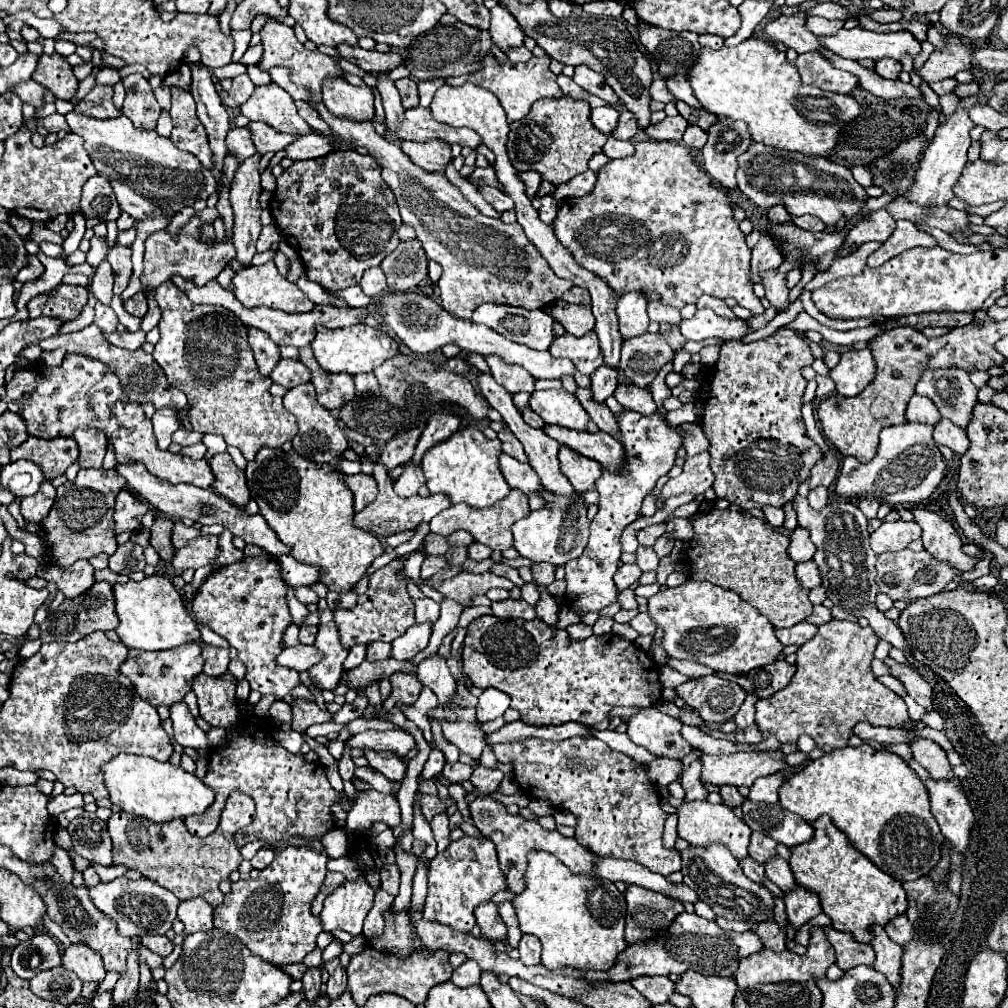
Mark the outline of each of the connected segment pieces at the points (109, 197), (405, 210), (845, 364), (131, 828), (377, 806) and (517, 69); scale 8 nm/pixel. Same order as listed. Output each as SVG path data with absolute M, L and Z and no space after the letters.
M96 174L84 184L80 210L86 218L98 218L104 222L116 220L120 216L120 206L112 194L108 178Z
M324 104L316 106L318 114L328 122L336 136L350 146L364 146L370 156L382 166L382 178L392 188L404 224L412 224L416 238L422 242L426 256L442 266L438 280L442 306L456 318L470 320L472 312L484 304L510 304L526 310L544 308L554 300L560 300L572 282L558 278L548 262L540 256L520 230L520 224L504 224L496 218L480 214L460 190L448 182L444 172L424 172L400 150L396 142L376 134L372 122L350 122L334 118Z
M868 348L846 350L836 368L830 370L830 378L836 382L836 392L840 396L856 396L874 378L872 352Z
M232 792L228 796L218 828L206 838L192 836L180 818L168 824L152 824L128 812L118 812L112 814L108 820L108 832L114 842L114 864L138 870L142 876L174 892L180 900L202 896L212 908L218 908L224 900L224 894L218 888L220 882L228 880L230 872L234 872L242 862L242 854L234 842L234 834L252 820L254 802L242 792Z
M354 778L354 786L364 786L364 794L358 796L354 808L348 812L346 828L352 832L366 832L374 822L386 822L392 830L400 826L400 804L394 796L386 796L366 786L366 782Z
M486 56L484 58L484 68L474 72L474 74L466 74L466 76L458 76L458 78L450 78L448 86L460 86L464 82L472 82L476 86L482 86L486 90L490 90L502 104L504 112L508 114L508 122L516 122L520 118L524 118L532 104L540 98L560 98L562 96L562 90L560 86L556 84L556 76L554 72L548 68L550 66L550 58L544 56L544 58L530 58L530 62L522 62L522 64L512 64L512 62L506 62L506 64L498 64L496 58L490 58Z

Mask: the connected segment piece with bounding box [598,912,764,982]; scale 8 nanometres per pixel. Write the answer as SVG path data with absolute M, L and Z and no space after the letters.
M682 912L668 932L654 942L638 942L634 946L628 946L624 954L618 956L616 966L610 970L610 976L606 972L598 972L600 980L612 978L612 980L632 980L636 976L654 976L654 974L684 974L688 970L702 972L702 974L714 974L714 976L734 976L738 970L738 958L746 958L754 952L760 952L764 948L762 938L754 932L728 932L716 926L714 920L700 918L698 914Z

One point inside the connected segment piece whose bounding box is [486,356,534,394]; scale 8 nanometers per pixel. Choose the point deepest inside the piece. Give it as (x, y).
(515, 379)

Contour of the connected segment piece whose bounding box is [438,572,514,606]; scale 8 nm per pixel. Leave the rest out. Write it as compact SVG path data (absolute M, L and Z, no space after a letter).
M460 572L454 578L446 580L446 584L442 584L438 588L440 594L444 594L446 598L452 598L456 602L460 602L462 606L470 606L470 598L476 594L486 594L490 588L506 588L512 590L514 582L510 582L508 578L496 576L492 572L484 572L484 574L472 574L472 572Z

